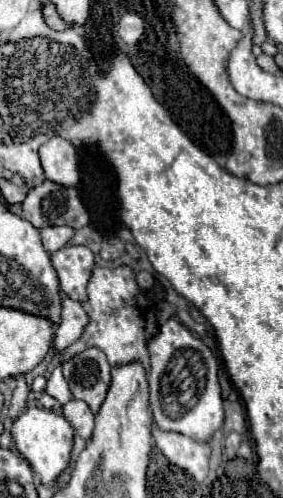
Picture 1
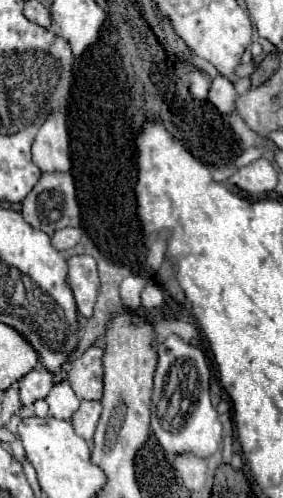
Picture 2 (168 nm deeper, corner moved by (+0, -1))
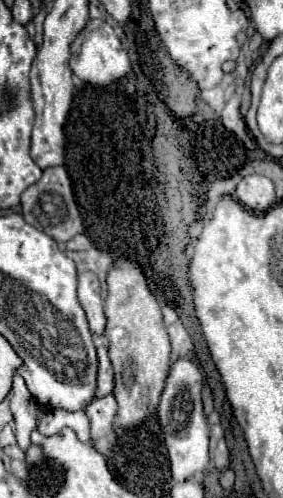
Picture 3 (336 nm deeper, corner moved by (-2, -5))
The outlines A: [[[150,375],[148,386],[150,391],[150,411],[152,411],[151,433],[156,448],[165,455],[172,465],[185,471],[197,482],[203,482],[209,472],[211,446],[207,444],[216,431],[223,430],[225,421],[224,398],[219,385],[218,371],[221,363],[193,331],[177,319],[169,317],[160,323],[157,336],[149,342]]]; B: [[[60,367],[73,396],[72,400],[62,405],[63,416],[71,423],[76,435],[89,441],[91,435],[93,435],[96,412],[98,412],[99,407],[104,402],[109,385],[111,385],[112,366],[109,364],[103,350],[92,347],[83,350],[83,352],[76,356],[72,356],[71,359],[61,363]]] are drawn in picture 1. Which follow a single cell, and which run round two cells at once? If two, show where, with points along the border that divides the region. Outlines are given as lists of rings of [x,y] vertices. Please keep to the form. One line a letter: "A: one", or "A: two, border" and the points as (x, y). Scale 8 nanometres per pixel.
A: two, border (152, 419), (162, 429), (179, 431), (198, 441), (206, 442)
B: two, border (73, 399), (81, 399), (94, 415)

